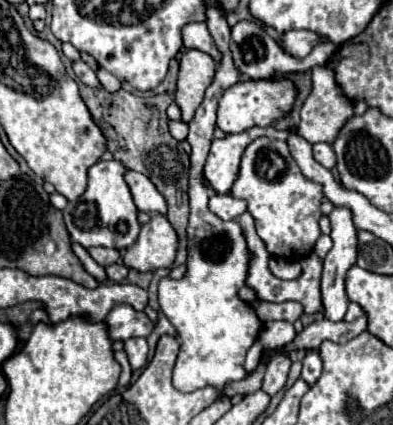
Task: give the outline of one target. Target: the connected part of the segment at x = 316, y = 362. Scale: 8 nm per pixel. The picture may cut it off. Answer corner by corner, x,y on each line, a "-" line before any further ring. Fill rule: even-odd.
311,350
303,358
301,378
311,386
311,384
317,382
319,376
321,376
321,356
319,356
319,350

